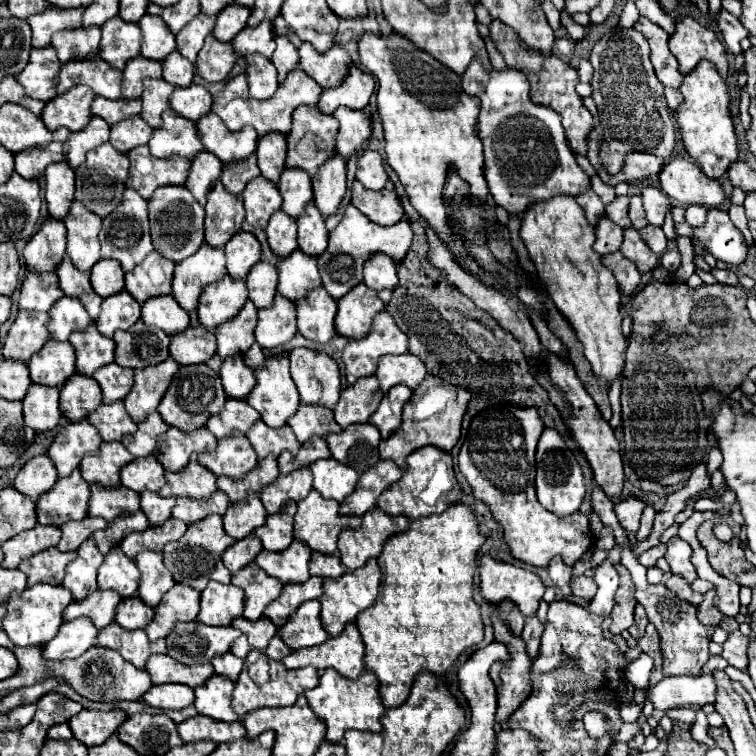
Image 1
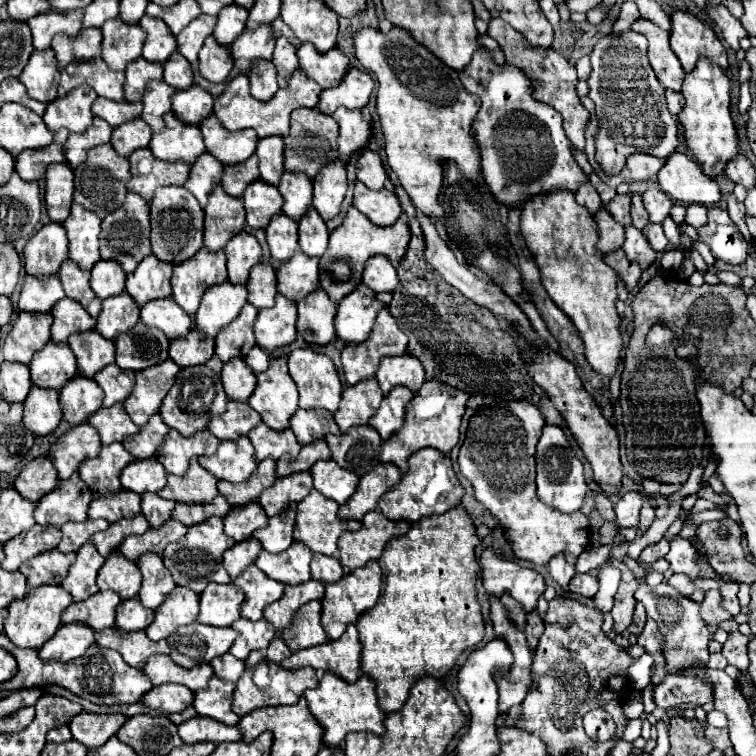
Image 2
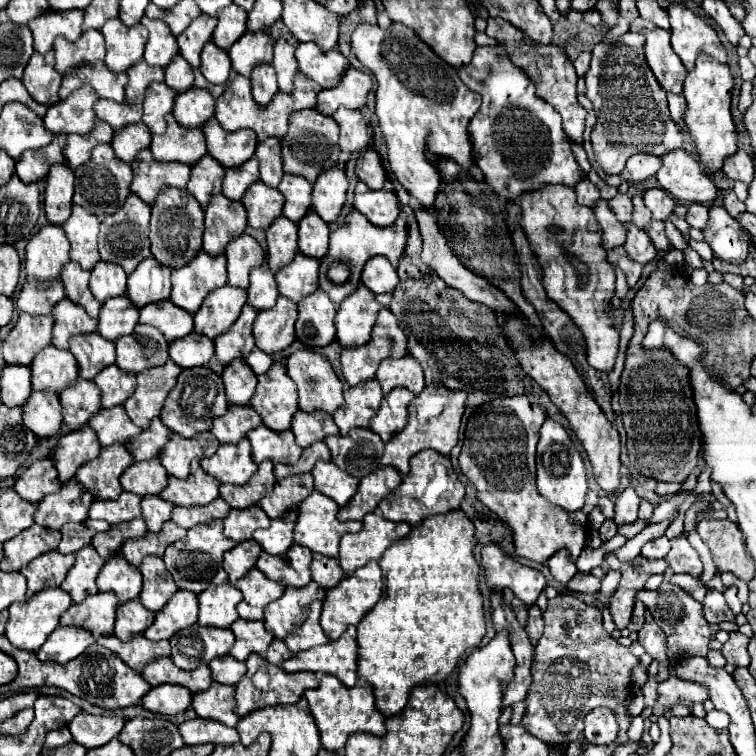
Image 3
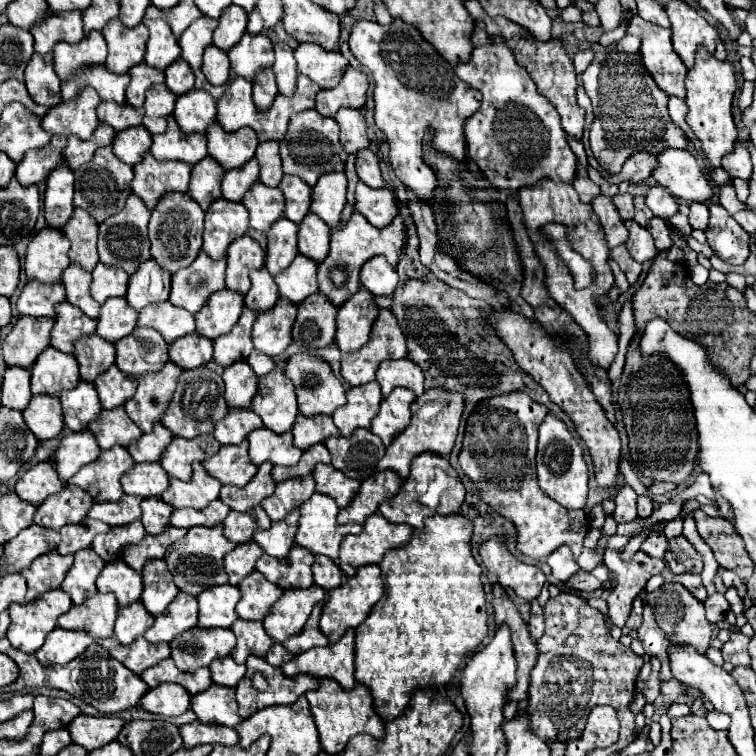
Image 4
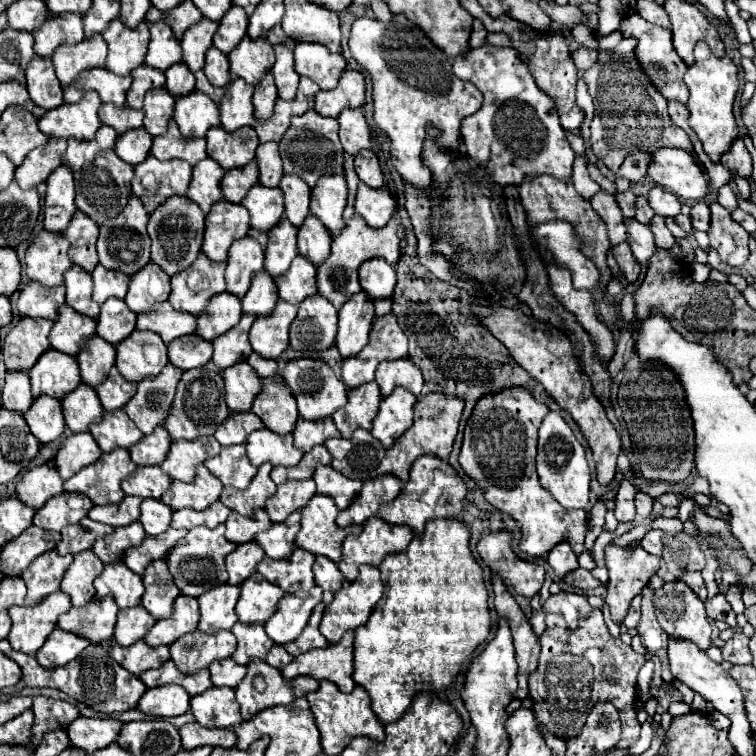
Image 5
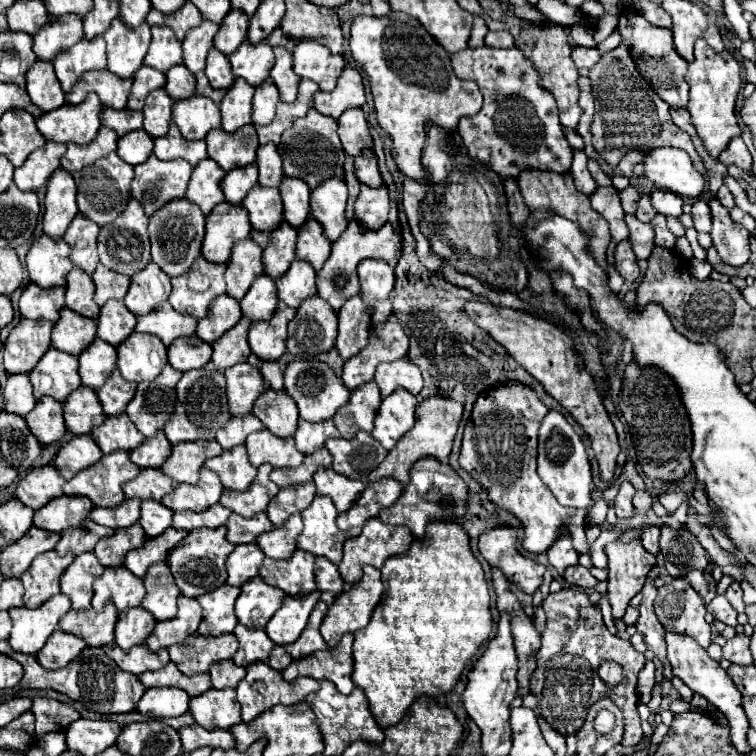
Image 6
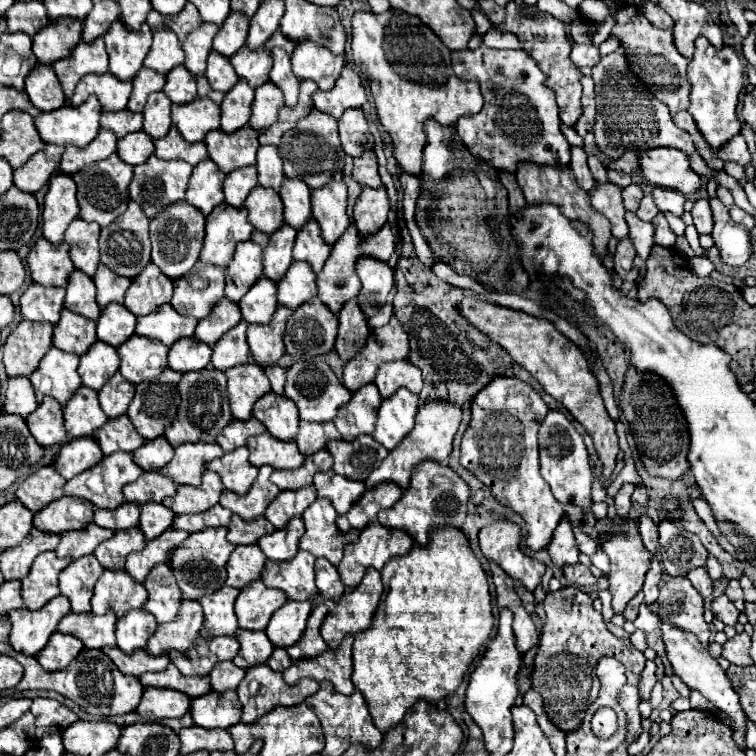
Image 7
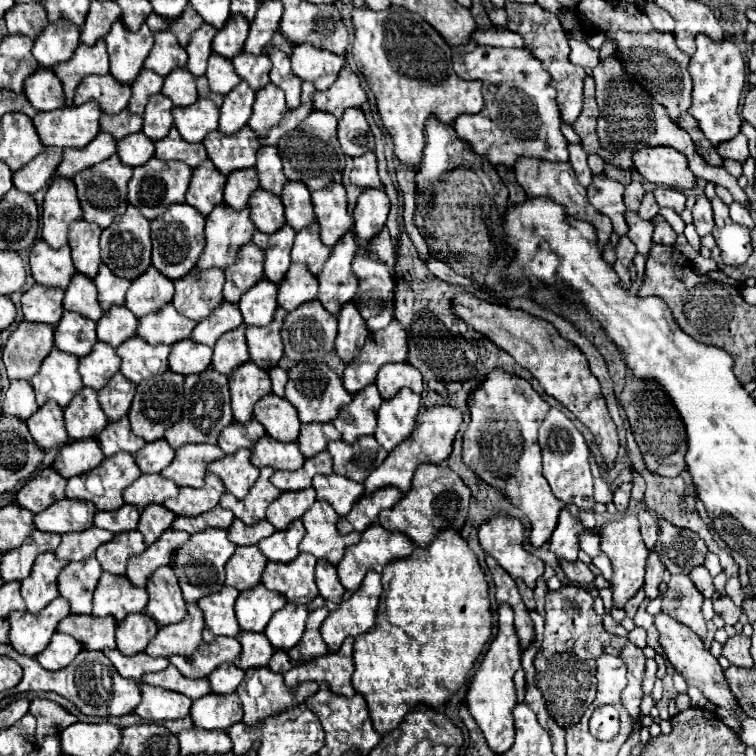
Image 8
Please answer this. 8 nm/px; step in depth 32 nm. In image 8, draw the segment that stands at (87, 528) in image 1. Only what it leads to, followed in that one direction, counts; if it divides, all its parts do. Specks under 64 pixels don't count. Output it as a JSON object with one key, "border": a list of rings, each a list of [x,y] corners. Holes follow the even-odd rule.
{"border":[[[96,526],[84,532],[68,532],[62,536],[60,546],[56,548],[56,556],[60,560],[84,560],[86,556],[94,556],[96,548],[112,538],[114,538],[112,532]]]}

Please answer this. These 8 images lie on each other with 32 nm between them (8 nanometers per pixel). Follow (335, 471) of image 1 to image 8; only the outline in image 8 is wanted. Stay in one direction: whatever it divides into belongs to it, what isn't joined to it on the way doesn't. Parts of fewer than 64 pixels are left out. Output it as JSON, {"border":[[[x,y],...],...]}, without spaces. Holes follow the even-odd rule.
{"border":[[[334,472],[328,476],[316,474],[312,486],[316,488],[316,498],[330,502],[338,516],[346,516],[352,504],[356,504],[356,500],[364,496],[364,484],[356,484]]]}

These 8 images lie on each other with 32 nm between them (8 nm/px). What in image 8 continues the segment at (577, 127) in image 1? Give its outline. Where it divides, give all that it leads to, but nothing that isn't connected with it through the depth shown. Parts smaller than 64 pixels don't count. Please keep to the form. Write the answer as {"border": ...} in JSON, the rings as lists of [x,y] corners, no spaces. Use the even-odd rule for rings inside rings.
{"border":[[[508,2],[506,4],[506,30],[512,30],[524,38],[524,48],[530,50],[532,56],[536,56],[542,62],[542,68],[550,74],[550,86],[556,88],[558,92],[558,106],[560,106],[560,116],[566,124],[574,124],[576,118],[582,112],[582,80],[584,80],[584,70],[580,66],[574,66],[568,60],[570,46],[566,40],[566,30],[562,28],[560,20],[552,14],[542,10],[538,4],[518,4],[518,2]]]}

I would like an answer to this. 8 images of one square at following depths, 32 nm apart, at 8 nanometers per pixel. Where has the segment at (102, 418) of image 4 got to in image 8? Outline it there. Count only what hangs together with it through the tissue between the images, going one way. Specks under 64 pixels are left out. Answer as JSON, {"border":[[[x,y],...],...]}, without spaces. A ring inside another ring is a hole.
{"border":[[[126,416],[116,422],[110,422],[102,432],[98,432],[96,440],[98,440],[104,456],[114,456],[116,452],[136,454],[146,444],[144,440],[140,440],[140,436],[136,436],[132,432]]]}

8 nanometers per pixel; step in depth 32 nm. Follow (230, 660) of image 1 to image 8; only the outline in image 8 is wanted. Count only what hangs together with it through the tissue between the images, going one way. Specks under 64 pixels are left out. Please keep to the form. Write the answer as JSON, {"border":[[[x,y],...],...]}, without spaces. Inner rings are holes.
{"border":[[[228,662],[228,664],[220,664],[208,678],[212,684],[212,692],[228,694],[228,692],[234,692],[238,684],[244,680],[244,670]]]}

